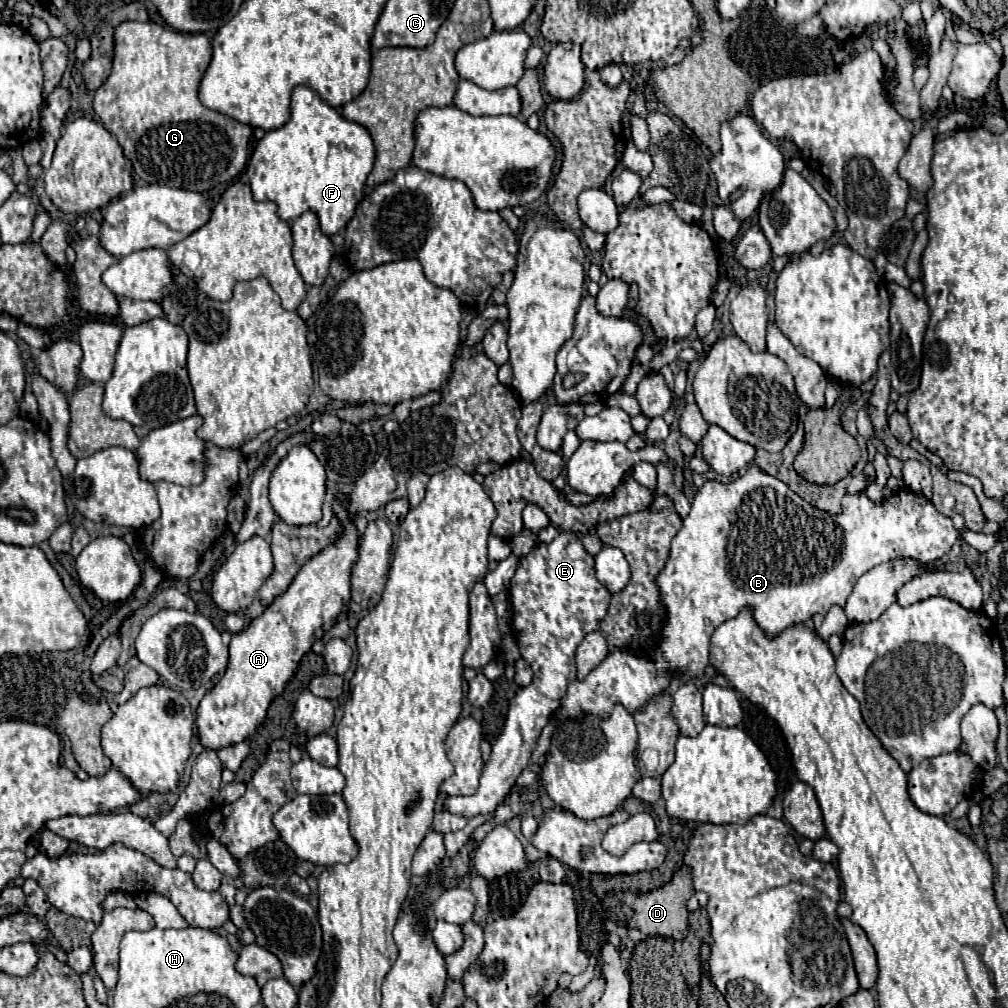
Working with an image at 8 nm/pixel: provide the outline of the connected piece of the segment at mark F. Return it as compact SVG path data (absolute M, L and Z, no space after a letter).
M298 85L292 91L290 101L290 121L280 129L268 131L256 145L250 161L246 165L246 175L250 179L252 197L256 201L274 201L278 205L278 217L282 221L294 221L308 209L318 215L320 229L324 235L334 235L346 227L352 219L356 203L364 195L364 183L374 165L374 143L368 131L352 121L346 121L340 111L326 105L312 89Z

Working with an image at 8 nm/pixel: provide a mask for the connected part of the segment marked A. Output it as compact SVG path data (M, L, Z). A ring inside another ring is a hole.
M344 497L334 501L334 513L344 527L344 535L332 547L326 547L316 555L316 559L304 563L288 591L280 595L280 599L274 599L274 603L268 605L264 613L248 625L248 629L232 635L228 667L220 681L202 697L196 711L198 735L206 749L240 743L256 731L264 721L272 699L284 691L284 685L297 672L298 663L310 651L312 641L322 639L344 611L344 601L348 605L350 569L356 563L358 535L348 519Z

